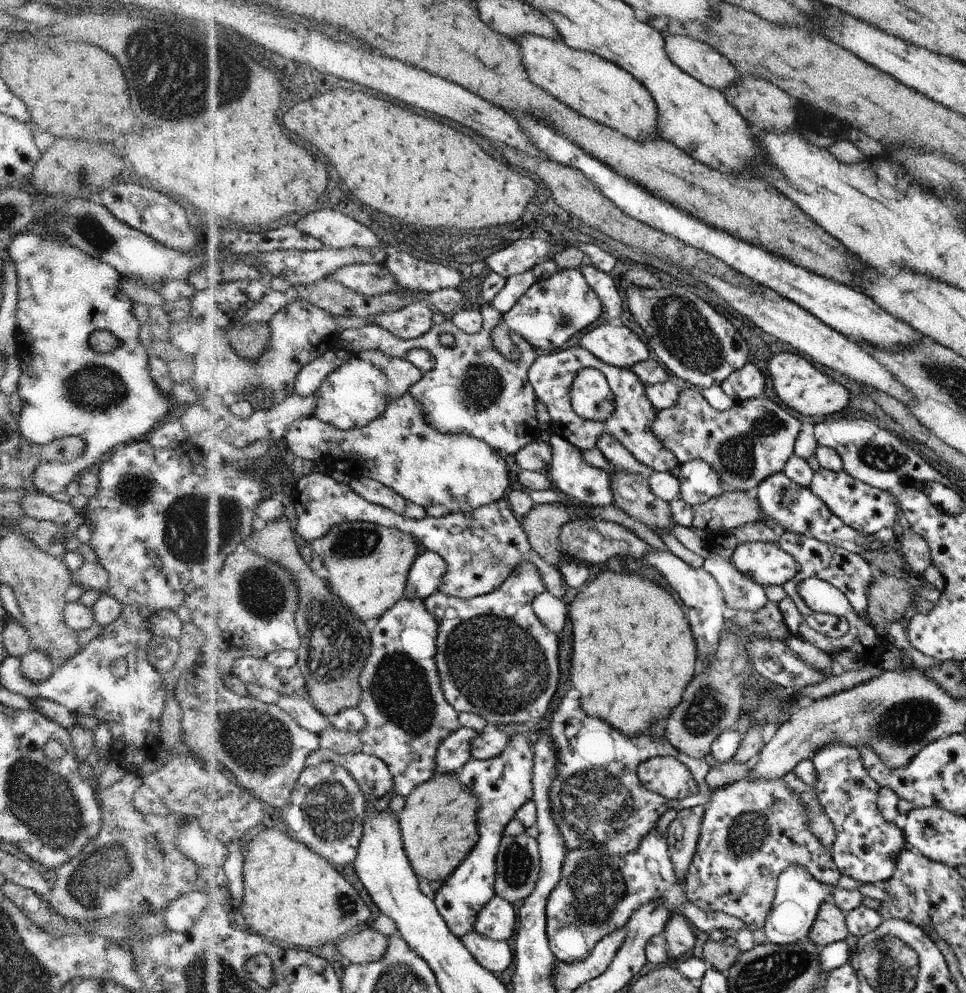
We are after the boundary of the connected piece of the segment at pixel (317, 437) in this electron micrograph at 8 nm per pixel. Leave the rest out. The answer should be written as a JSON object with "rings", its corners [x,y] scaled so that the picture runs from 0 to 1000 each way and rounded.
{"rings":[[[420,397],[406,406],[402,413],[390,421],[379,431],[366,431],[362,433],[350,431],[346,427],[340,427],[328,419],[315,419],[306,423],[299,433],[296,441],[298,451],[315,462],[325,463],[327,466],[339,468],[342,461],[342,443],[346,449],[346,457],[354,457],[354,451],[360,455],[371,455],[371,469],[375,471],[375,477],[385,480],[395,487],[410,493],[439,512],[445,512],[451,508],[460,508],[467,517],[488,516],[493,512],[503,511],[507,506],[512,507],[518,502],[523,502],[524,491],[526,491],[526,471],[522,461],[513,457],[513,453],[503,444],[497,443],[496,440],[489,439],[487,435],[459,435],[458,432],[451,431],[442,421],[442,413],[439,407],[429,399]]]}

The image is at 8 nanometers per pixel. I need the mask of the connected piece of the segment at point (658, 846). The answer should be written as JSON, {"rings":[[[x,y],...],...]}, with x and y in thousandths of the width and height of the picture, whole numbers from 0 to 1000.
{"rings":[[[677,833],[658,854],[658,858],[652,858],[650,862],[634,862],[625,854],[614,852],[587,858],[582,884],[566,908],[566,942],[571,959],[577,967],[586,971],[607,966],[620,947],[646,935],[654,921],[675,906],[683,906],[683,910],[694,918],[704,918],[727,939],[772,935],[766,924],[747,917],[725,916],[712,906],[695,866],[694,851]]]}

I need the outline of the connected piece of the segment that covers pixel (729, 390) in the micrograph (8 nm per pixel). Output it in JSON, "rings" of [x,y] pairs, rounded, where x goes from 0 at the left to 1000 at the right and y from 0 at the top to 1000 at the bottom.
{"rings":[[[778,366],[758,375],[752,385],[745,387],[745,391],[754,401],[765,406],[791,399],[793,385],[787,371]]]}

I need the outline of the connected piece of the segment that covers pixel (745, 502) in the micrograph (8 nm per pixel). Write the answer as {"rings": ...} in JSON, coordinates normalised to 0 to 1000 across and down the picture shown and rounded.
{"rings":[[[751,493],[743,502],[718,509],[716,514],[717,529],[729,536],[757,536],[773,527],[791,527],[790,510],[783,502],[775,502],[770,493]]]}

